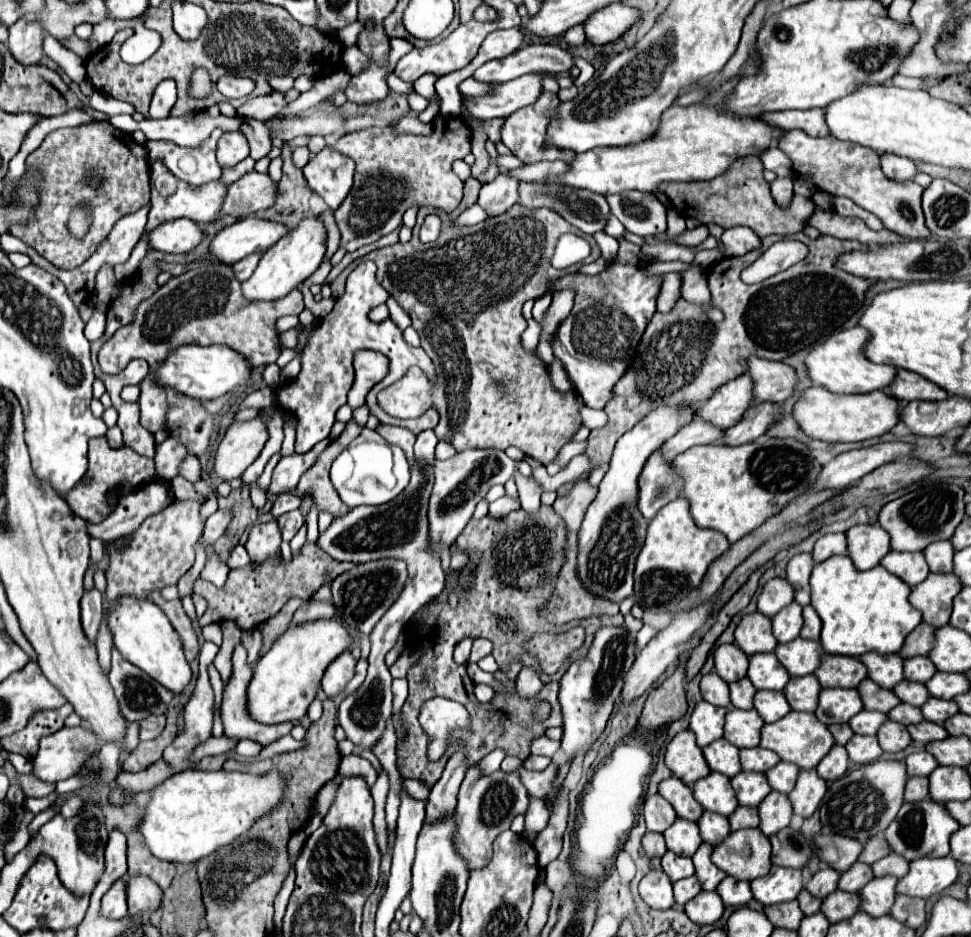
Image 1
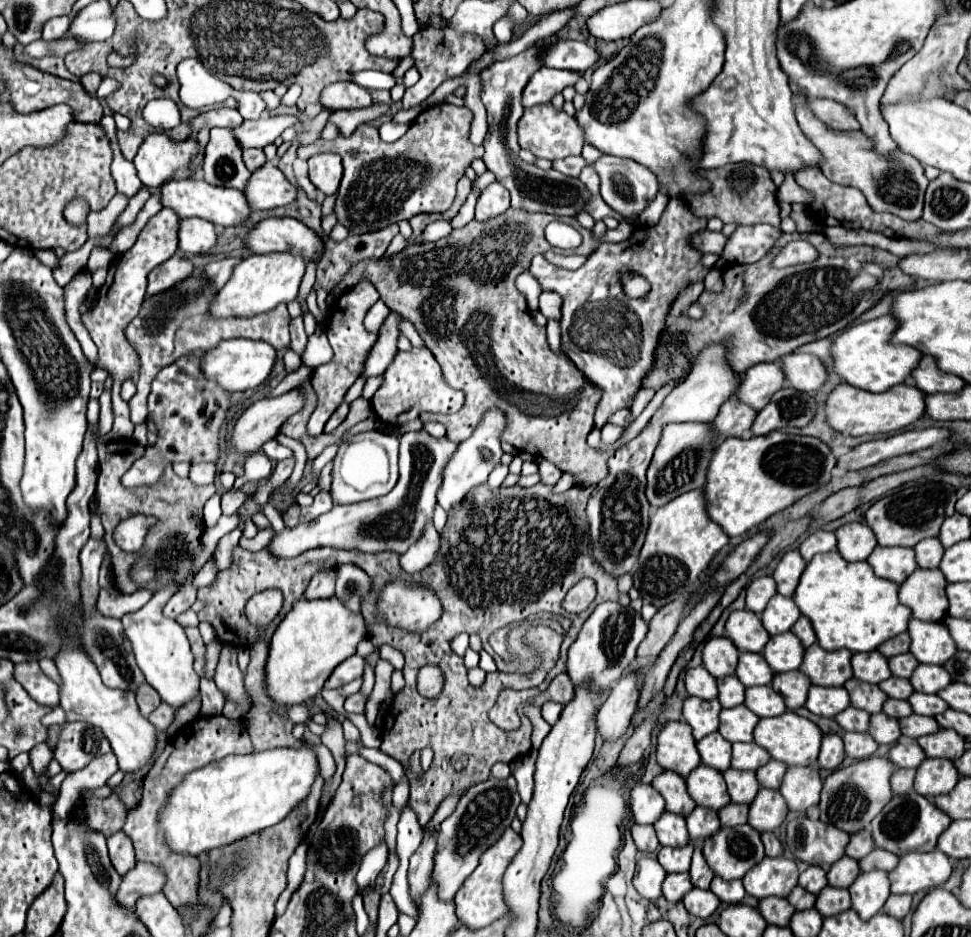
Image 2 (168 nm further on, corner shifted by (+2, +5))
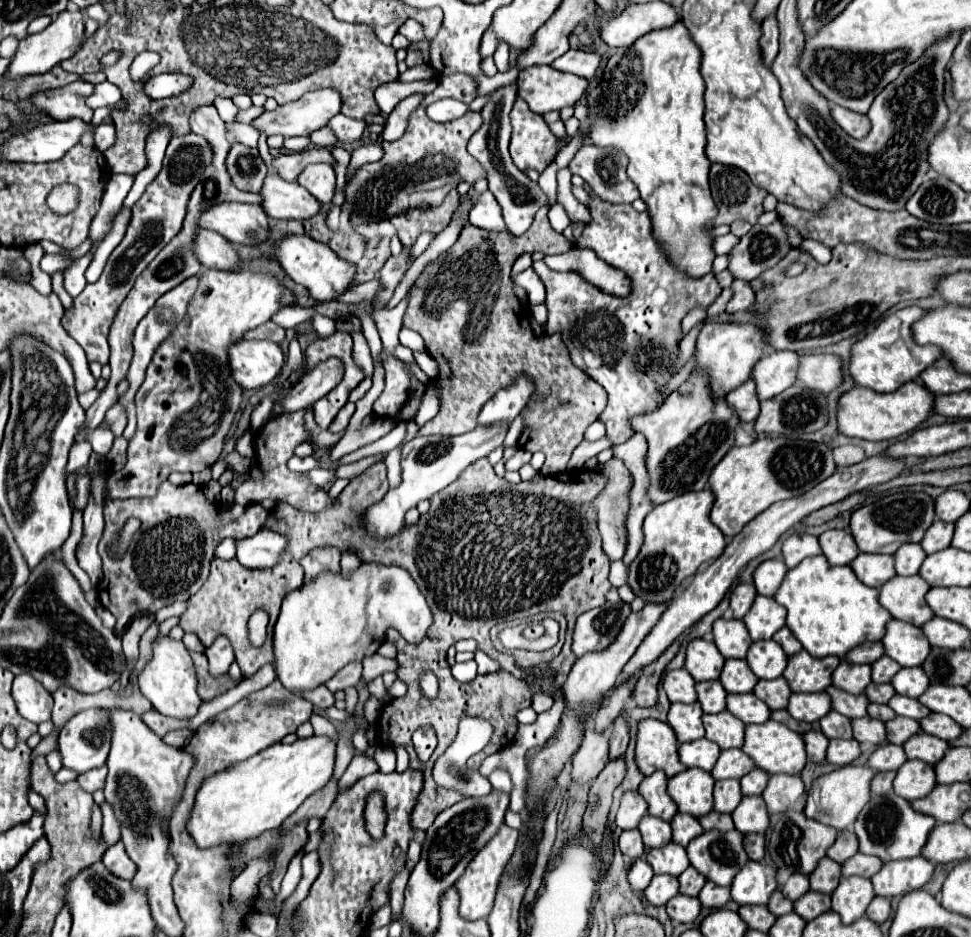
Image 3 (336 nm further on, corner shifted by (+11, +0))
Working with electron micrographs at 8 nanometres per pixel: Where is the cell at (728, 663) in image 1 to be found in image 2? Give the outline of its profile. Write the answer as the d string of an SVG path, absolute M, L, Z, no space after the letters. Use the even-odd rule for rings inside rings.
M711 637L703 647L703 665L715 679L735 675L737 661L739 651L727 637Z

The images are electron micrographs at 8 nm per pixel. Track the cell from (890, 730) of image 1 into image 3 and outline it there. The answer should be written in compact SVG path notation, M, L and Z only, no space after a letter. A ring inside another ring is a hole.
M870 716L852 720L852 734L854 734L854 740L858 740L858 742L870 742L870 744L876 744L876 746L886 742L884 722L870 718Z

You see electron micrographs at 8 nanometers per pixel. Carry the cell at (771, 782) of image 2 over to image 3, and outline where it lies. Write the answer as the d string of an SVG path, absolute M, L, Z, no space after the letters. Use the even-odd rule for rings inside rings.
M754 768L744 778L740 778L742 794L744 796L758 796L758 794L762 794L766 782L768 782L768 774L762 772L762 770L758 770L758 768Z

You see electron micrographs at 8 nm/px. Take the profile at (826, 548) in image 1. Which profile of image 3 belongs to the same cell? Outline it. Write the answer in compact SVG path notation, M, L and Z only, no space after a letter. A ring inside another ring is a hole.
M794 532L794 534L790 534L790 536L784 540L784 544L782 544L782 554L784 554L784 564L786 564L788 568L794 568L794 566L800 564L804 558L822 554L822 548L820 548L816 536Z

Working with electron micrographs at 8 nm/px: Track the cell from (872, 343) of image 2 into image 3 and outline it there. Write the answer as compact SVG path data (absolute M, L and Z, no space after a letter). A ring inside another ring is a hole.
M906 306L886 316L874 332L866 334L852 346L850 374L858 386L872 388L876 392L894 392L910 380L916 380L932 362L942 358L938 346L920 346L912 338L912 324L926 314L924 308Z

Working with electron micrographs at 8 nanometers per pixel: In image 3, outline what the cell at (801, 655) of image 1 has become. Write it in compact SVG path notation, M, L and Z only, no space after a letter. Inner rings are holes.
M758 640L750 646L746 654L746 662L752 668L752 672L762 680L774 680L782 676L786 668L786 654L780 650L780 644L774 640Z

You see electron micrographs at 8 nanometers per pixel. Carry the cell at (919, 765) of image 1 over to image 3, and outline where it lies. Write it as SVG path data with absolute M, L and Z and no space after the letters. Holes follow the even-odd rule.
M884 744L872 752L872 756L868 758L868 764L876 772L886 772L886 770L898 770L906 760L908 758L906 758L902 746Z

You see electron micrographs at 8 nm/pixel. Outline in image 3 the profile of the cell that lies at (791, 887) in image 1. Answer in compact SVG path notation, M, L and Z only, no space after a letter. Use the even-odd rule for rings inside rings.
M748 862L732 880L732 900L744 904L766 904L776 890L776 868L762 862Z

